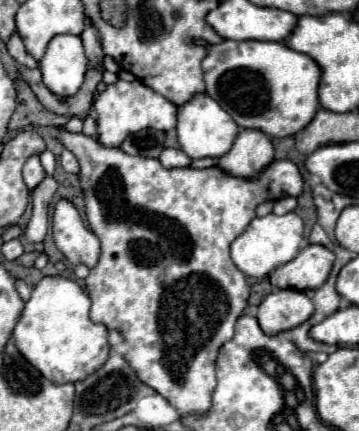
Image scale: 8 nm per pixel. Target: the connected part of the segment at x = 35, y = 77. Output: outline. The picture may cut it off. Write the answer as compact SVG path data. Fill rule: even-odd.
M88 67L86 71L86 79L80 87L80 91L72 97L58 97L54 95L44 83L42 83L42 75L38 69L20 69L24 81L32 87L34 95L38 97L38 101L52 113L58 115L76 115L80 119L84 119L84 115L88 115L88 109L92 105L94 99L94 91L96 85L102 81L102 69L96 67Z

